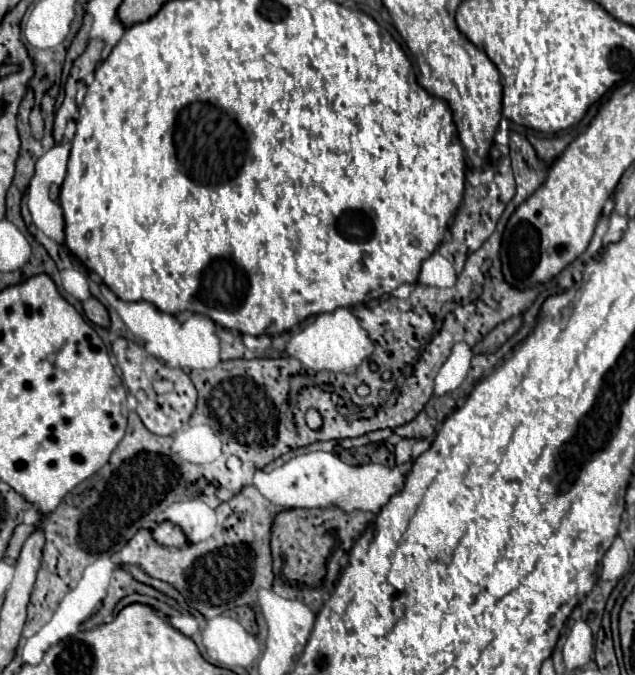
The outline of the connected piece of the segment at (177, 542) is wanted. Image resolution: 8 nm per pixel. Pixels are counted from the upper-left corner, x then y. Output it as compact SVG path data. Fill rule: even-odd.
M158 523L152 529L152 537L156 539L156 543L164 545L164 547L186 547L188 539L184 539L184 533L180 531L180 527L176 527L174 523Z

